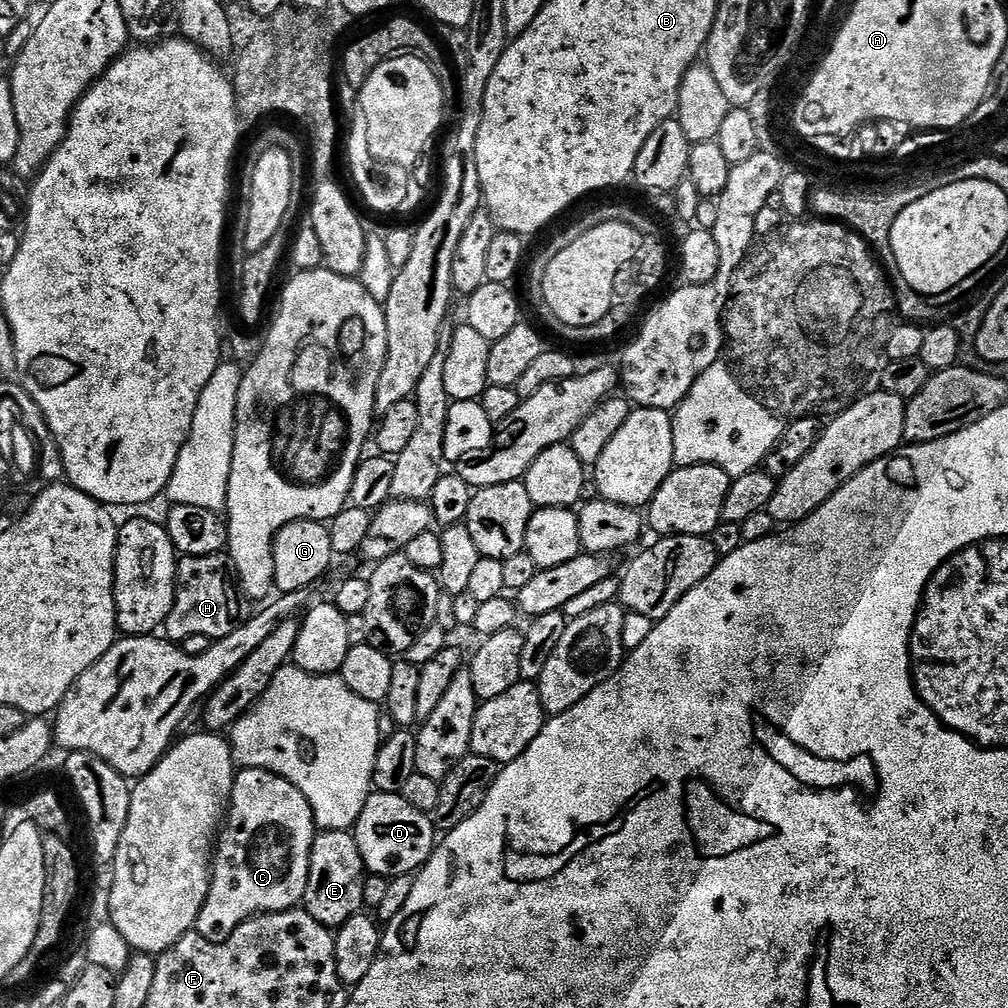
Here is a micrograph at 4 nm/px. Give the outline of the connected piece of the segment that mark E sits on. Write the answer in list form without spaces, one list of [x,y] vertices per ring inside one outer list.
[[[321,831],[312,844],[310,854],[310,874],[306,882],[306,894],[302,901],[303,907],[322,926],[333,930],[341,928],[352,916],[361,915],[365,907],[364,882],[366,869],[364,859],[358,850],[358,842],[351,831]]]

